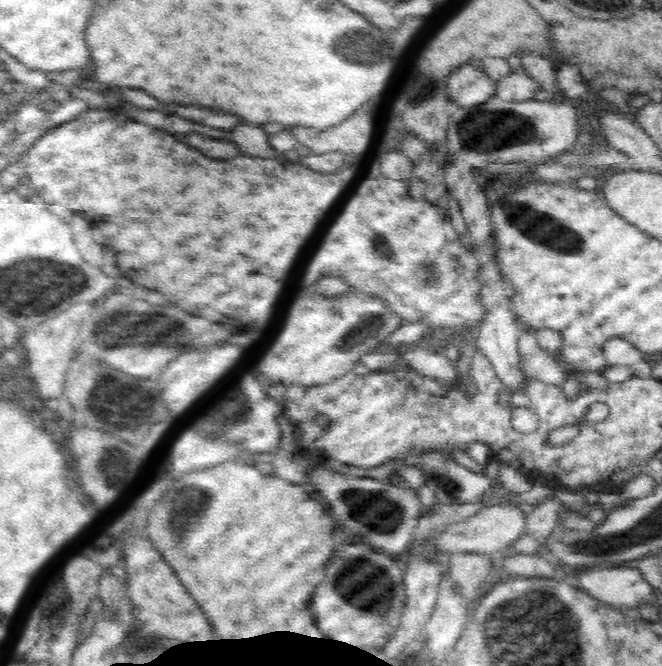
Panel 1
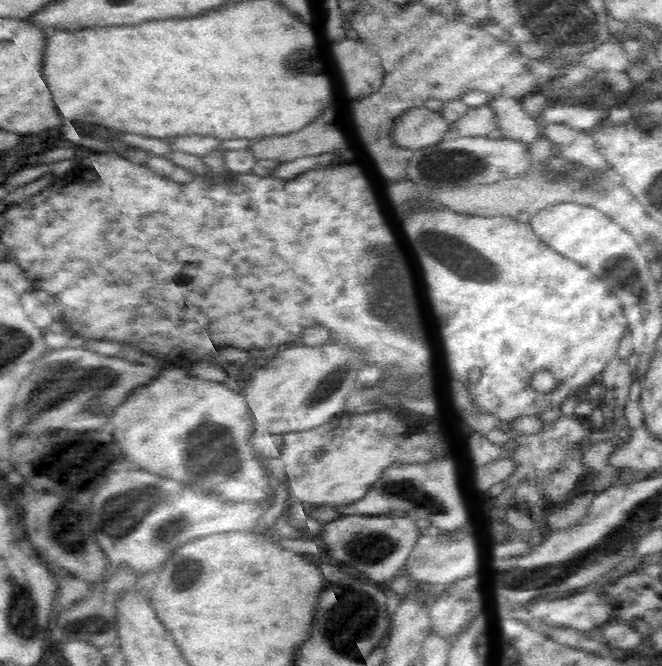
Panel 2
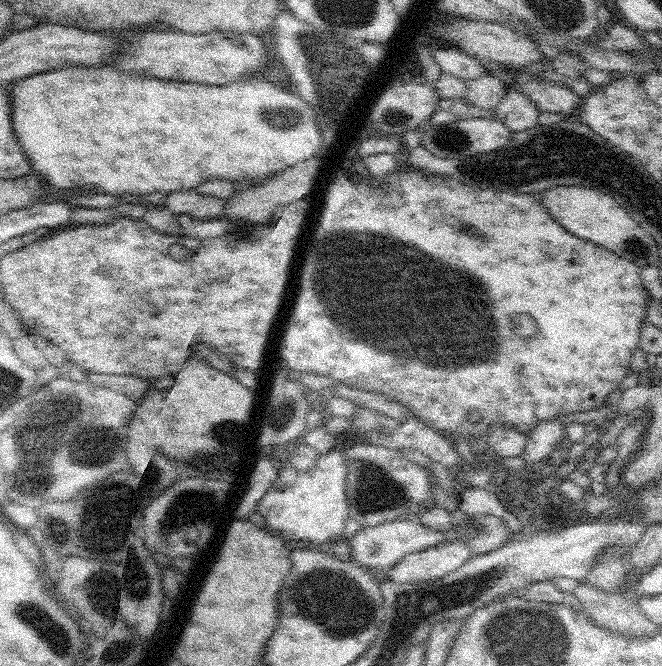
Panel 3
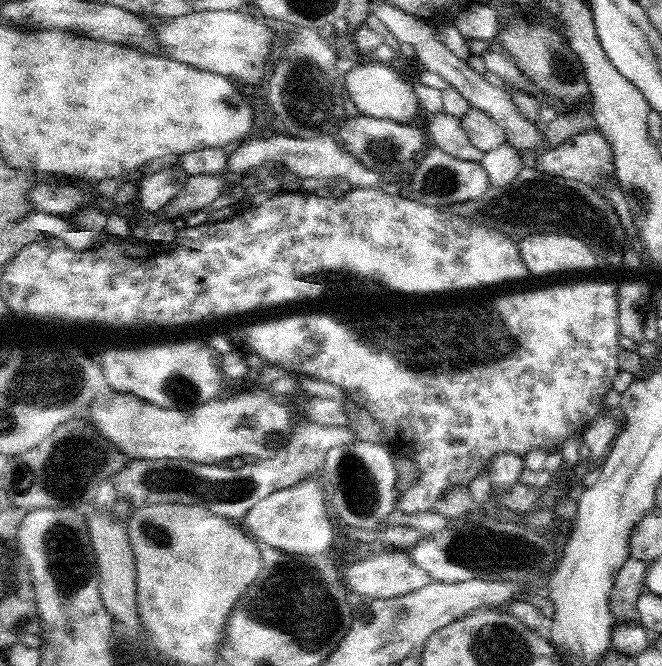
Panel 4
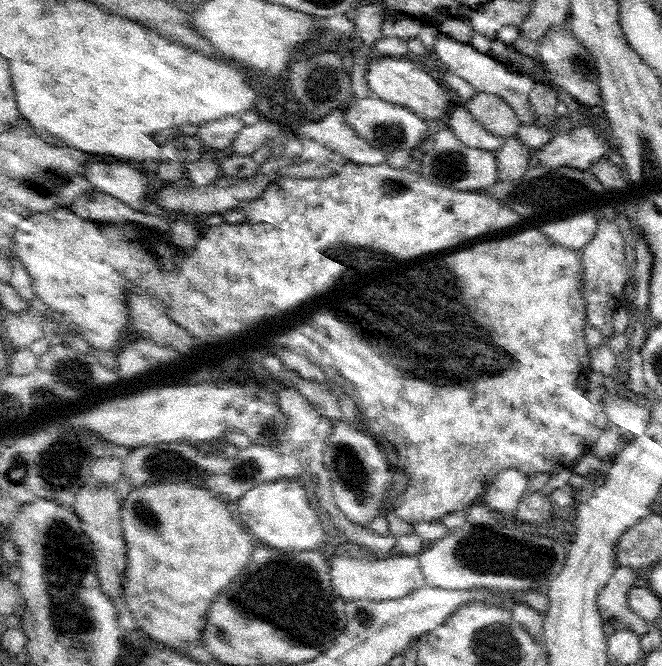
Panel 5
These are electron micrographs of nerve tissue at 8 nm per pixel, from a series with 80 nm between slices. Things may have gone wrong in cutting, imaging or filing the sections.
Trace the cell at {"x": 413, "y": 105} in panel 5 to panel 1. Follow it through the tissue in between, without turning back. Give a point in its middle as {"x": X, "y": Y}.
{"x": 276, "y": 47}

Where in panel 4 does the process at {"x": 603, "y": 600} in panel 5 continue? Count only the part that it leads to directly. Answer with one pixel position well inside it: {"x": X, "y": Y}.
{"x": 623, "y": 601}

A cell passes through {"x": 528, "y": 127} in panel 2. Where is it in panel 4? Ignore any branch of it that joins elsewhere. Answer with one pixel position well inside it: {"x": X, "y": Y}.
{"x": 504, "y": 165}

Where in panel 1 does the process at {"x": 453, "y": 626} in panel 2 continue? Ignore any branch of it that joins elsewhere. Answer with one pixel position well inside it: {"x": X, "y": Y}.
{"x": 467, "y": 570}

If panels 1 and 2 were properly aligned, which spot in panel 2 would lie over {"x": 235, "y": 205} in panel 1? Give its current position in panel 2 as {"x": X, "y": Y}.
{"x": 199, "y": 225}

